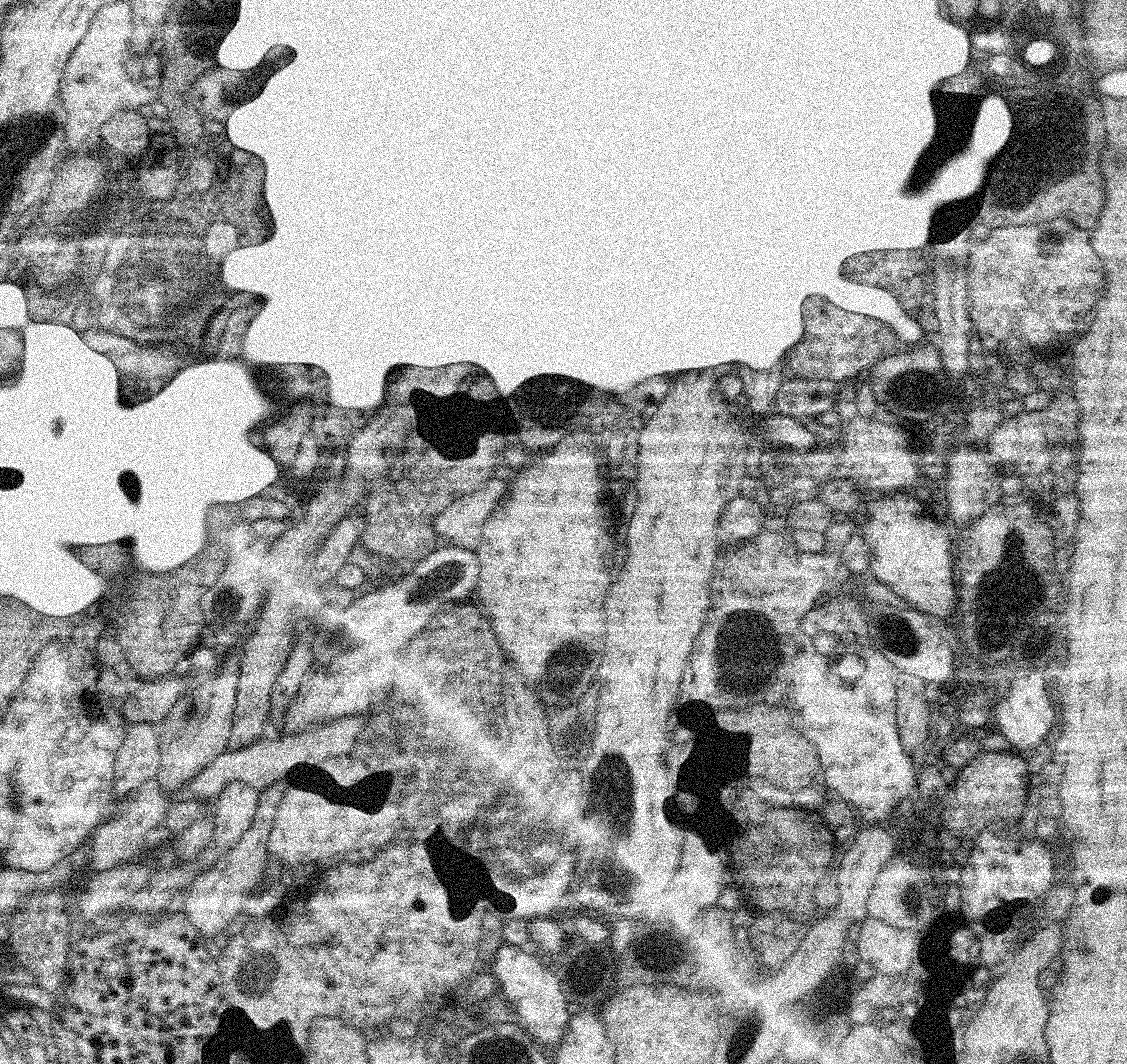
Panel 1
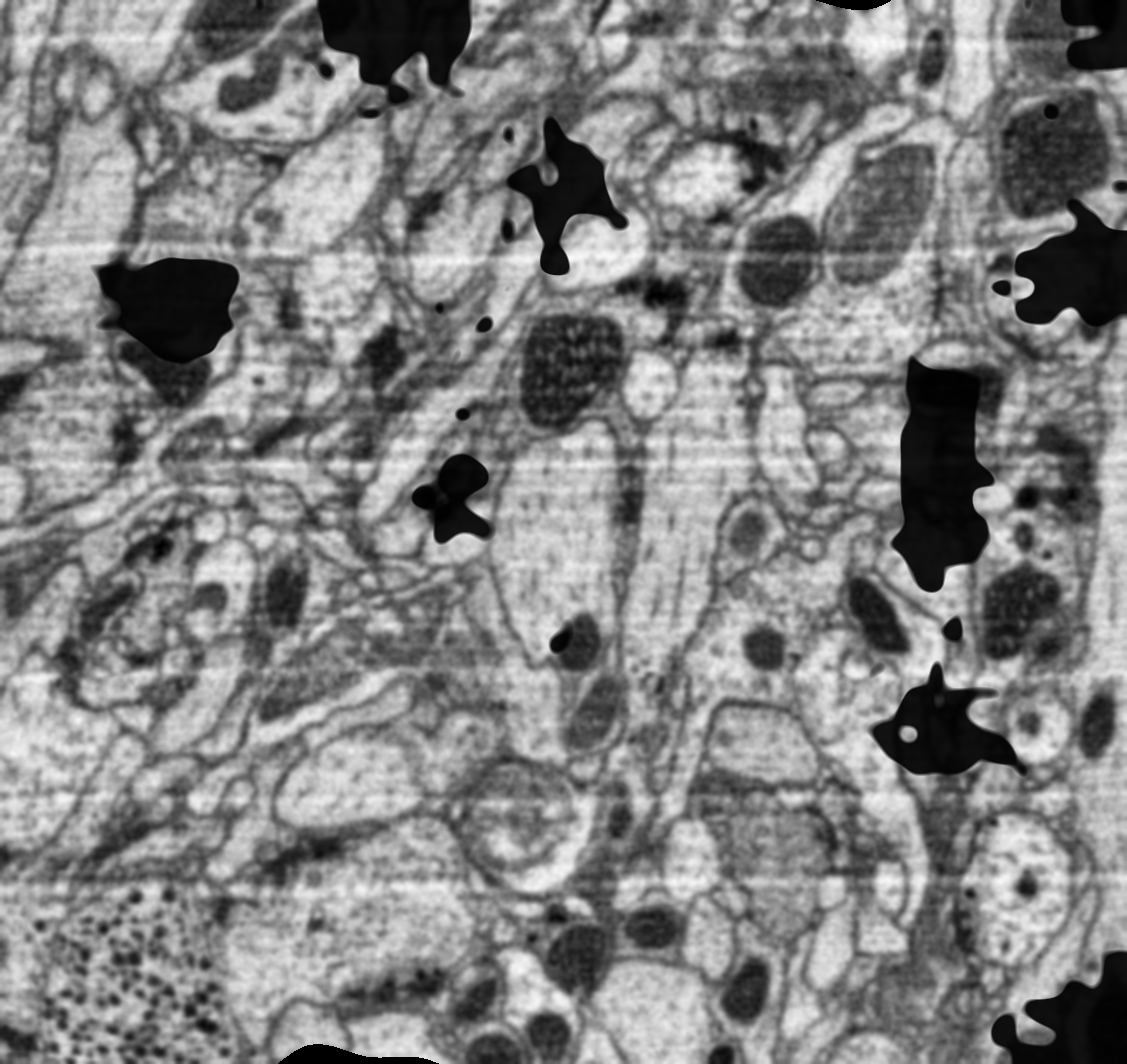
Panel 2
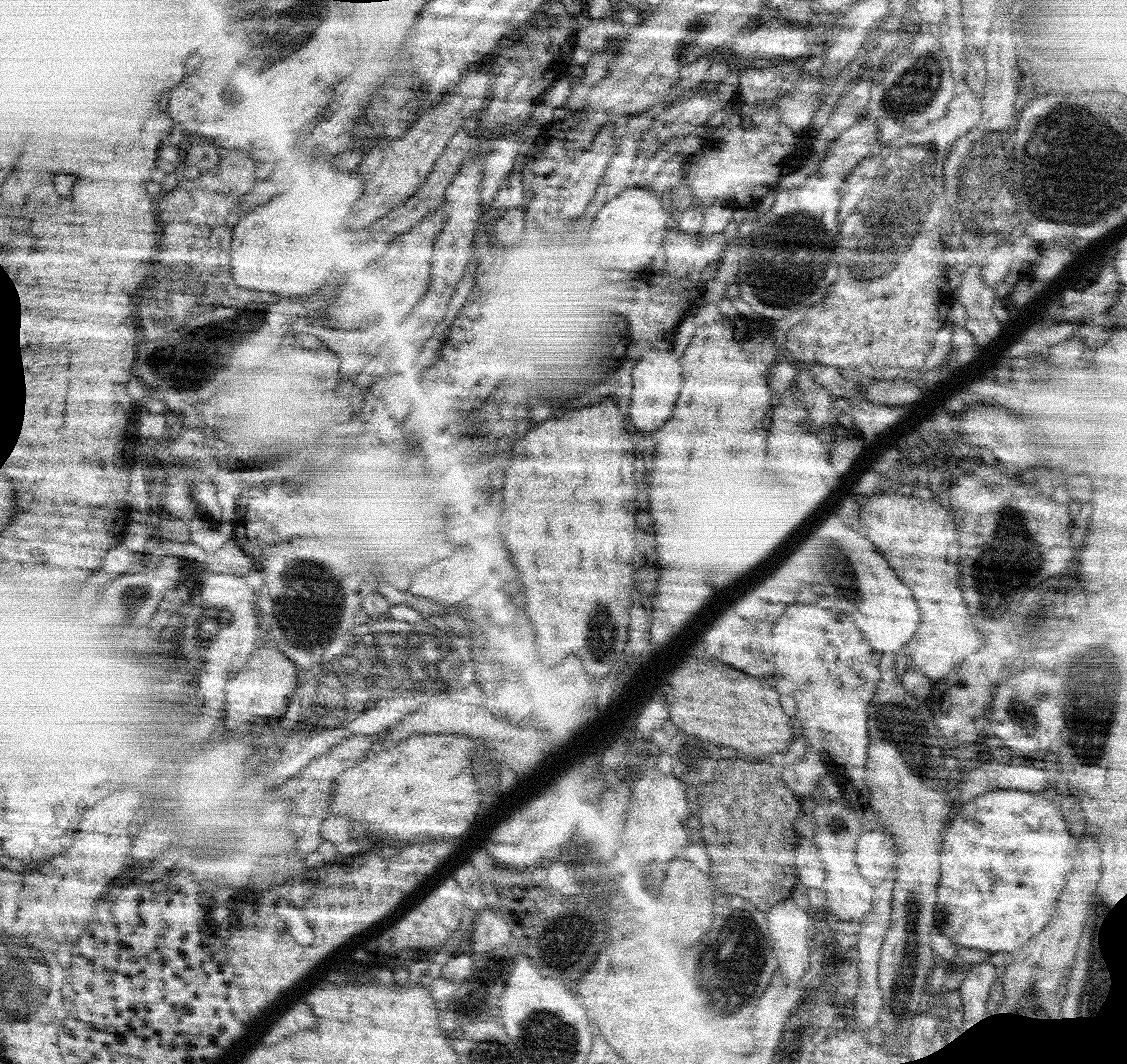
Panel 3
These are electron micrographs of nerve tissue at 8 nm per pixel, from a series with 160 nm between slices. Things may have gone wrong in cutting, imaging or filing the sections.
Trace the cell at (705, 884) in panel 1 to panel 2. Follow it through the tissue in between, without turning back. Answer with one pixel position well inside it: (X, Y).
(693, 865)

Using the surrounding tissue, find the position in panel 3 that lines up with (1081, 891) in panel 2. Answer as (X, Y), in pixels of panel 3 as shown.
(1072, 877)

